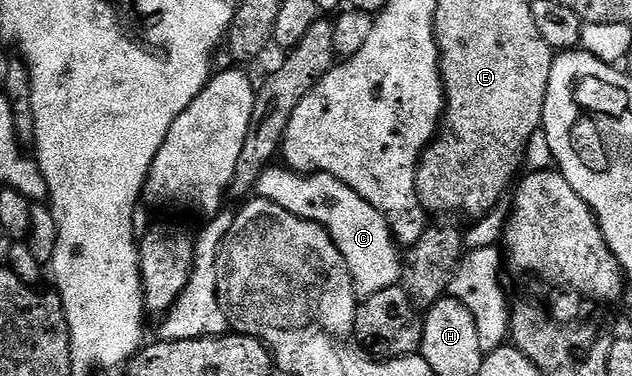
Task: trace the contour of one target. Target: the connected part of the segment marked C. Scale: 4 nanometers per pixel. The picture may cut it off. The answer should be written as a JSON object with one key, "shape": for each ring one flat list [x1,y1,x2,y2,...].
{"shape":[[270,165,259,177,255,191,260,198,283,205,287,213,315,221,327,232,347,261,356,294,368,297,402,282,403,255,387,221,343,181,330,175,303,175,284,165]]}

